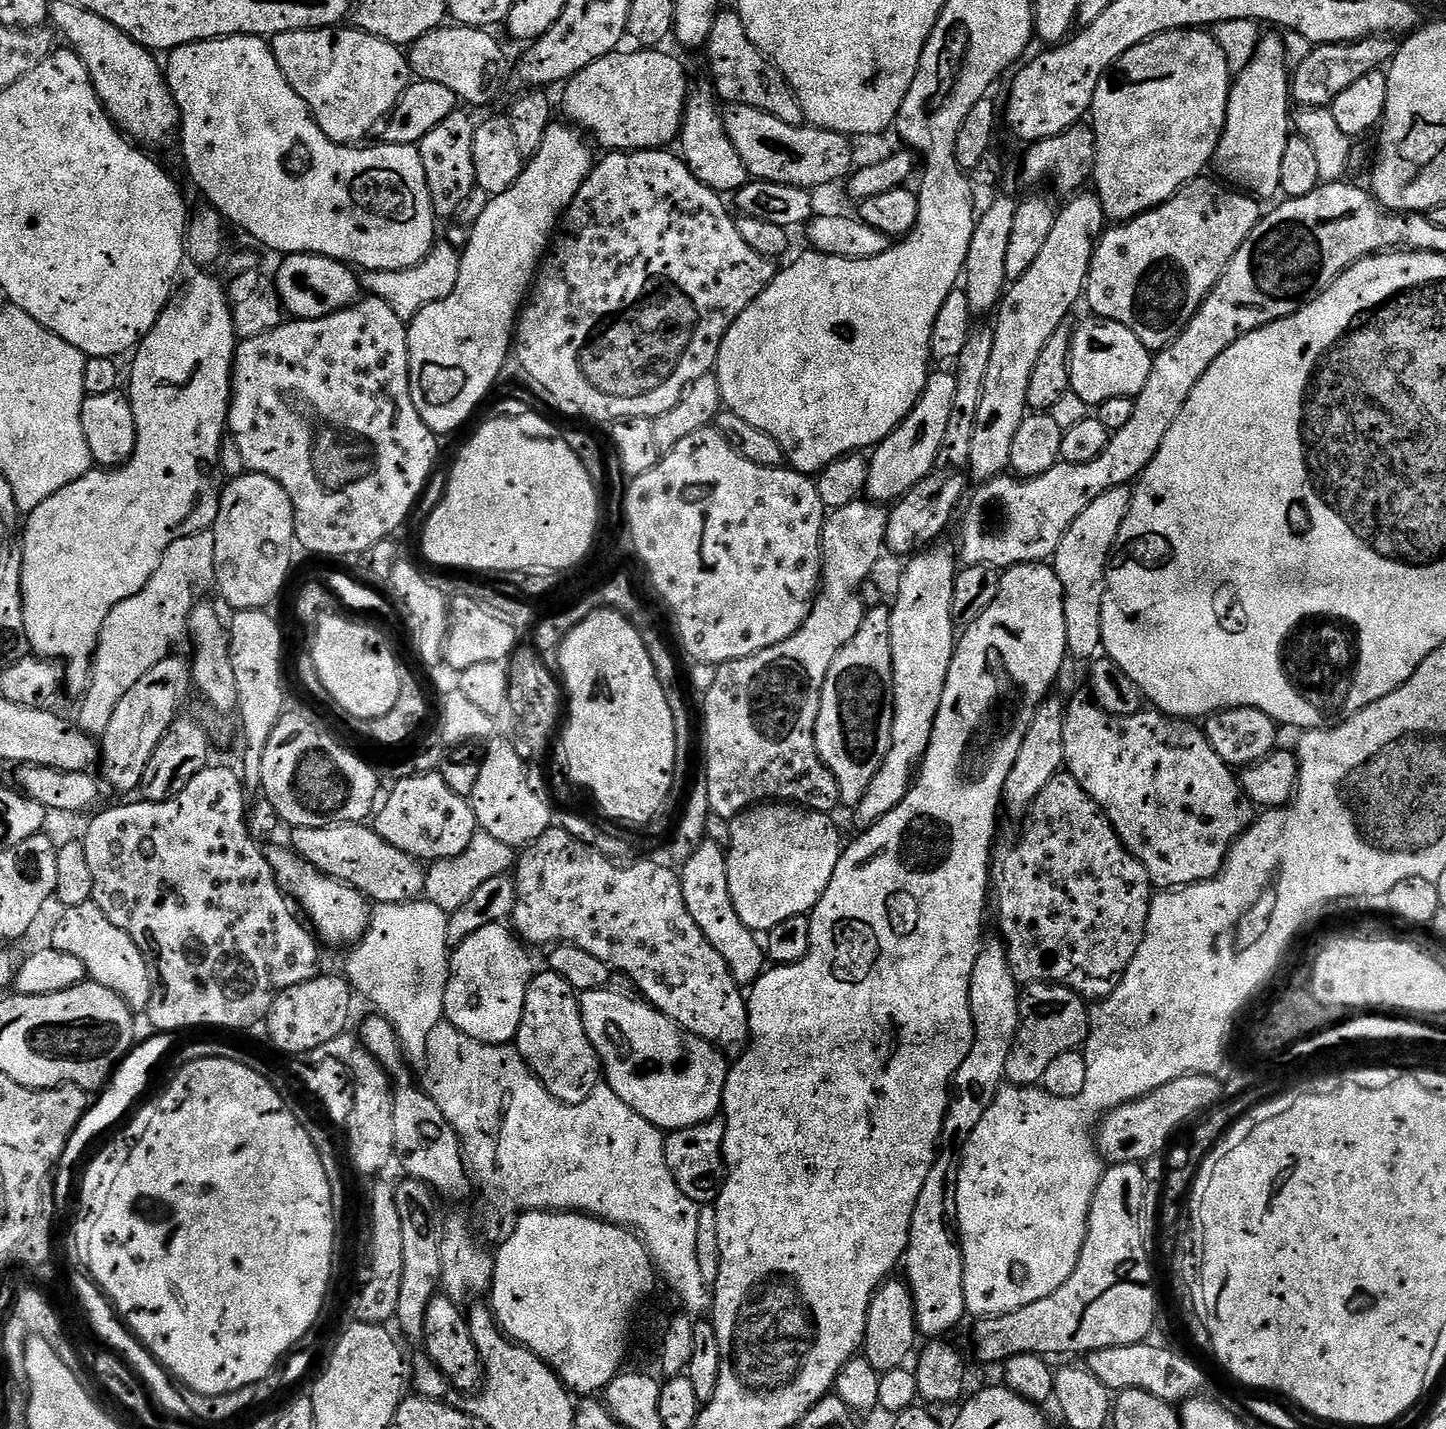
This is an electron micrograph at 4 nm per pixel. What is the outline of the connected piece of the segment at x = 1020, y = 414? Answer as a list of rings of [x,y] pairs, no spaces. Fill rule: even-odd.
[[[1084,190],[1079,194],[1073,195],[1072,200],[1063,209],[1062,207],[1056,213],[1056,221],[1050,230],[1050,238],[1046,238],[1045,244],[1042,245],[1042,251],[1038,253],[1038,258],[1030,265],[1030,270],[1026,270],[1026,274],[1022,274],[1022,278],[1011,281],[1009,283],[1004,297],[1000,299],[998,307],[995,309],[994,317],[996,316],[996,324],[994,323],[994,350],[990,350],[990,366],[986,366],[986,382],[982,390],[982,402],[978,406],[978,418],[974,426],[974,446],[970,446],[970,476],[973,481],[983,482],[992,480],[995,476],[1003,476],[1010,468],[1010,446],[1014,446],[1014,434],[1018,434],[1018,426],[1022,426],[1025,416],[1029,415],[1030,409],[1028,406],[1028,391],[1030,390],[1030,374],[1034,374],[1034,366],[1038,366],[1038,357],[1042,354],[1042,350],[1046,346],[1046,342],[1050,342],[1050,334],[1054,334],[1054,330],[1058,330],[1058,326],[1062,326],[1069,319],[1068,311],[1075,306],[1076,303],[1081,303],[1082,297],[1086,292],[1088,283],[1088,267],[1092,261],[1092,252],[1096,248],[1098,237],[1105,231],[1106,217],[1104,215],[1104,207],[1099,196],[1095,191]]]

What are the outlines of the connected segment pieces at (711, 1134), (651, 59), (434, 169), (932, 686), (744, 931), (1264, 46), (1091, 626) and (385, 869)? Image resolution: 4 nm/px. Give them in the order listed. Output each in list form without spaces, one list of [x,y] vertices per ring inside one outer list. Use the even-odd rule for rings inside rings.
[[[713,1118],[698,1126],[669,1132],[664,1138],[666,1166],[674,1174],[674,1182],[695,1204],[701,1206],[715,1205],[724,1185],[726,1169],[724,1167],[724,1122]]]
[[[617,50],[608,56],[590,62],[586,70],[563,85],[564,112],[577,129],[583,130],[593,141],[613,152],[647,152],[664,150],[677,143],[680,127],[684,124],[684,107],[688,104],[688,72],[680,60],[664,50]]]
[[[463,110],[452,112],[418,145],[422,166],[426,170],[426,182],[432,195],[432,208],[437,217],[452,216],[477,191],[476,171],[474,170],[474,134],[477,125]]]
[[[943,542],[917,551],[907,561],[900,585],[896,588],[896,601],[890,607],[890,646],[894,658],[894,730],[892,745],[862,802],[855,805],[857,829],[877,824],[902,798],[906,798],[914,783],[914,773],[923,761],[934,730],[938,706],[942,702],[942,690],[950,670],[952,655],[956,649],[958,629],[952,617],[954,586],[958,571],[958,552]]]
[[[706,838],[694,850],[690,862],[679,873],[682,886],[682,898],[686,898],[686,910],[690,910],[694,922],[706,934],[710,946],[722,954],[726,966],[730,966],[732,976],[737,984],[751,986],[755,984],[760,973],[766,968],[766,948],[758,941],[757,933],[738,918],[738,910],[734,910],[734,902],[730,898],[730,882],[728,881],[728,853],[725,845],[720,845],[713,838]]]
[[[1261,35],[1250,62],[1235,77],[1232,93],[1228,95],[1228,121],[1224,123],[1224,133],[1220,135],[1214,157],[1214,168],[1217,168],[1225,176],[1223,179],[1229,185],[1264,202],[1280,192],[1282,158],[1286,155],[1286,146],[1290,135],[1290,114],[1288,118],[1290,64],[1288,68],[1288,59],[1290,59],[1290,53],[1283,39],[1280,41],[1276,36]]]
[[[1131,487],[1107,488],[1102,495],[1094,498],[1094,502],[1090,502],[1090,506],[1086,506],[1086,510],[1082,510],[1082,514],[1078,514],[1078,518],[1074,518],[1066,534],[1062,534],[1062,542],[1058,542],[1058,550],[1050,560],[1064,591],[1068,655],[1085,662],[1091,661],[1102,648],[1104,575],[1118,530],[1122,530],[1122,522],[1126,522],[1131,501]]]
[[[367,823],[302,826],[291,829],[290,835],[292,851],[319,872],[364,893],[369,901],[376,904],[405,904],[408,900],[418,900],[425,895],[425,865],[416,857],[398,850],[398,846],[390,846],[390,842],[382,839],[375,827]]]

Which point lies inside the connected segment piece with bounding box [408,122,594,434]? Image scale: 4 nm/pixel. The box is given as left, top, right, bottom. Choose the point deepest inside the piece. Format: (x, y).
(457, 347)

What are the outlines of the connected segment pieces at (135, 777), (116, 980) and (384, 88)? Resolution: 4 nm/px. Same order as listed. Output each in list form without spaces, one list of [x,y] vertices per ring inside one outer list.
[[[169,654],[162,662],[158,662],[158,666],[154,666],[154,670],[146,670],[142,679],[123,696],[122,702],[118,702],[118,710],[114,710],[114,715],[110,717],[110,726],[106,726],[103,736],[98,740],[98,769],[100,768],[99,775],[105,785],[113,784],[120,792],[135,793],[142,782],[142,774],[146,774],[146,766],[150,766],[150,758],[158,742],[162,742],[166,730],[170,730],[170,726],[181,715],[180,707],[183,706],[188,691],[193,691],[194,685],[189,661],[176,655]]]
[[[92,899],[82,902],[82,906],[64,908],[61,913],[52,928],[51,947],[62,950],[62,954],[74,954],[74,958],[82,962],[87,979],[98,986],[106,986],[106,990],[114,990],[114,994],[118,994],[118,998],[127,1002],[133,1013],[147,1013],[148,1006],[153,1001],[154,977],[152,968],[148,965],[148,956],[134,942],[134,938],[130,938],[126,930],[118,930],[118,926],[114,926],[114,922],[110,922],[106,914],[102,914],[102,910]]]
[[[355,26],[287,32],[271,37],[270,43],[282,74],[286,74],[286,82],[290,82],[298,98],[306,102],[313,118],[316,119],[316,125],[323,130],[326,138],[330,138],[336,144],[356,146],[367,141],[364,139],[375,128],[377,131],[381,122],[387,120],[410,83],[407,55],[390,42],[374,38]]]

